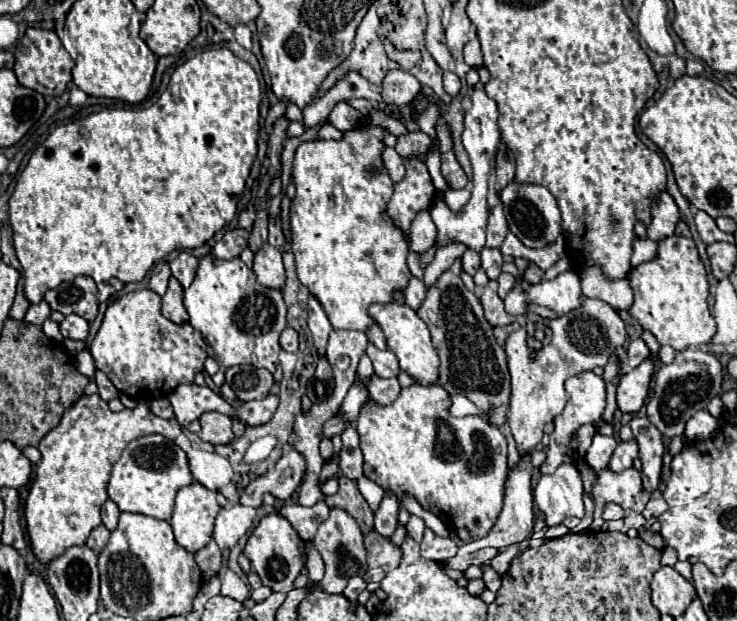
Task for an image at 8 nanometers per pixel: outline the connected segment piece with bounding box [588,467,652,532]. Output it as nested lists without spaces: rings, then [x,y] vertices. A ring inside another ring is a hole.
[[[604,469],[598,473],[598,483],[594,487],[594,517],[589,529],[592,532],[599,532],[604,520],[601,520],[602,509],[608,501],[618,503],[626,515],[640,515],[650,501],[652,493],[644,491],[640,469],[626,469],[620,475]]]

